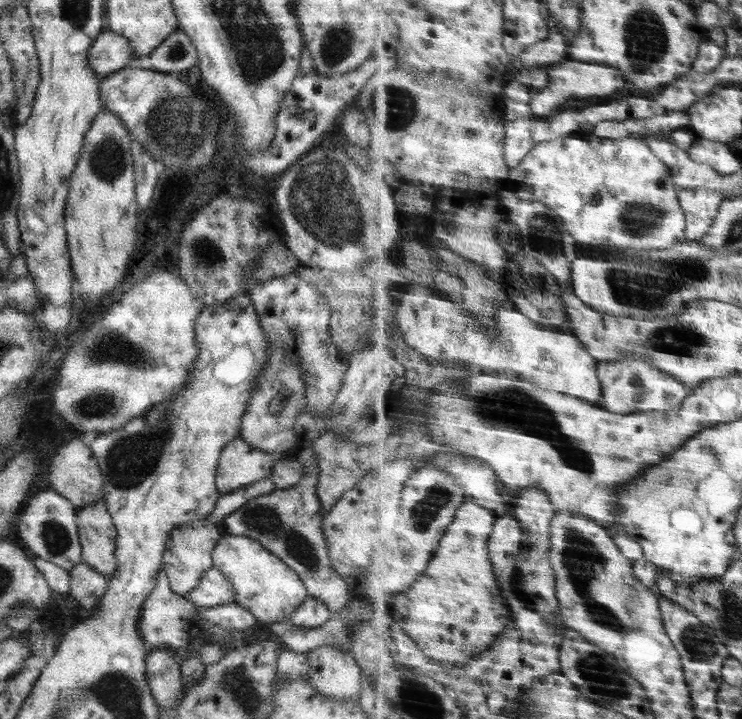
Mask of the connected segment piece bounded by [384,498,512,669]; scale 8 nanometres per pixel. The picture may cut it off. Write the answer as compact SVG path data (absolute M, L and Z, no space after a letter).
M466 500L442 538L430 568L409 591L386 602L386 616L395 624L402 624L430 658L450 669L468 665L490 651L512 620L512 609L502 595L490 555L490 536L497 527L497 517L477 501Z

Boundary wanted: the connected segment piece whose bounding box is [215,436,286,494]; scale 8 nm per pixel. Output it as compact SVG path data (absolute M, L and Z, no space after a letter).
M238 436L220 454L215 474L216 488L220 494L231 493L258 480L270 478L274 463L284 457L284 453L278 456L253 448Z

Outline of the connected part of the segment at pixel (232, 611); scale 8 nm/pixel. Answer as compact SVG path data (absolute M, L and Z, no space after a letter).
M235 602L221 604L215 607L198 608L200 614L209 624L216 624L226 630L246 630L257 622L252 612Z

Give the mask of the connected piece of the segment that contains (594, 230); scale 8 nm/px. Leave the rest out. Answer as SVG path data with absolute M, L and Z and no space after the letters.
M594 134L590 138L570 135L534 147L522 164L511 170L510 185L528 188L537 201L548 204L566 222L579 244L612 244L618 248L650 251L675 248L687 240L687 215L681 206L680 188L672 169L656 154L648 142L640 138L602 140Z

